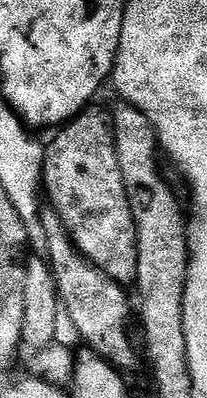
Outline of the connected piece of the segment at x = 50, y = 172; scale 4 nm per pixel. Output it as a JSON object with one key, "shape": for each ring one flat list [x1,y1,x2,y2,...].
{"shape":[[95,107,80,112,54,133,55,141,46,145,41,184,46,199,47,196,51,199,50,207,63,219,63,226,75,247,105,274,127,286,135,280,139,265,135,215,131,212,131,200,123,180,113,124,107,121,101,109]]}

